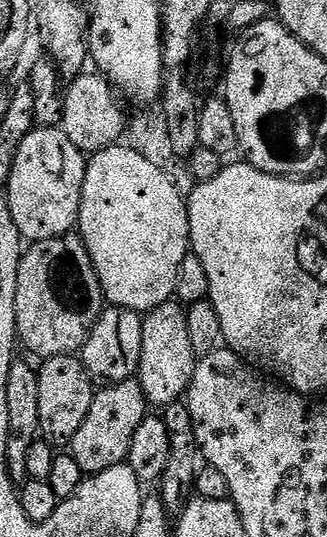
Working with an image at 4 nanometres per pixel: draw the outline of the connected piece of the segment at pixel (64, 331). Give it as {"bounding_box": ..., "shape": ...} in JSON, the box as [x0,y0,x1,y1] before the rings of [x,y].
{"bounding_box":[16,232,106,360],"shape":[[[73,232],[63,238],[52,239],[33,245],[32,250],[20,260],[18,284],[16,285],[16,336],[21,347],[24,346],[40,360],[56,360],[68,356],[71,350],[79,351],[88,334],[99,320],[106,306],[106,299],[100,281],[96,275],[94,264],[90,260],[90,252],[86,248],[79,233]]]}

